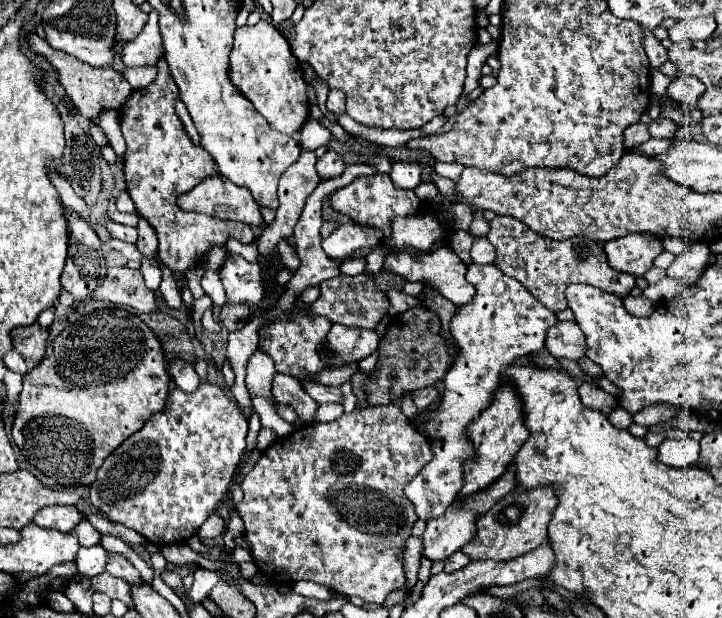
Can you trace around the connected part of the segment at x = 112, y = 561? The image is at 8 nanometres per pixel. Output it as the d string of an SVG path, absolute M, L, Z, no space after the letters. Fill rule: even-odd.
M107 552L107 568L109 574L125 578L129 584L139 580L139 572L133 568L133 564L121 554L121 552Z

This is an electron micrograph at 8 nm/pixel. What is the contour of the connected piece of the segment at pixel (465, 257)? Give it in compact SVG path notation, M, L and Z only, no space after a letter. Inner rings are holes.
M455 230L448 239L448 245L461 258L466 266L473 263L470 255L473 239L469 232Z

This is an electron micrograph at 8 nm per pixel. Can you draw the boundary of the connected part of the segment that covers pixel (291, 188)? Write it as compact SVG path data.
M301 148L299 160L297 160L295 164L291 164L291 166L285 170L285 174L281 176L281 180L279 180L279 190L277 190L281 206L277 208L277 218L275 218L275 222L269 224L269 226L263 230L261 238L259 238L259 254L261 254L261 256L265 256L265 258L275 256L275 254L277 254L277 244L279 244L279 240L293 234L293 226L297 224L297 220L299 220L299 216L301 216L301 210L303 210L303 206L305 206L307 196L309 196L309 194L319 186L319 182L321 182L321 178L319 178L317 172L315 172L315 162L317 162L317 156L315 156L311 150Z

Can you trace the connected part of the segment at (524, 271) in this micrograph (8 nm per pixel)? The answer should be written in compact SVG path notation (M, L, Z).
M495 216L495 220L489 222L491 230L487 234L489 242L497 248L497 260L499 268L507 274L517 278L541 304L545 304L553 312L561 312L567 306L565 290L569 284L581 282L591 284L595 288L613 292L617 296L627 296L631 288L635 286L635 276L617 272L609 266L603 246L595 244L589 238L573 236L569 240L557 242L545 236L539 236L531 228L527 228L523 222L511 218L511 216Z

